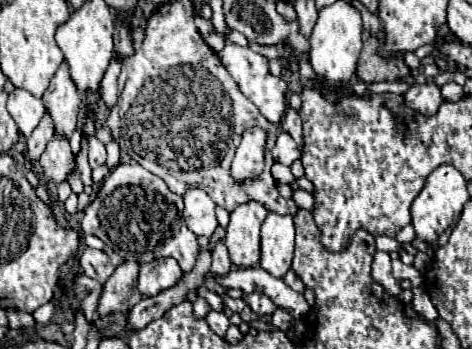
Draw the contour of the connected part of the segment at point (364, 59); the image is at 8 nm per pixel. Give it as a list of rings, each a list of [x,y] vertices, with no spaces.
[[[364,37],[364,47],[358,59],[358,69],[356,77],[362,83],[378,83],[378,81],[396,81],[408,75],[408,67],[404,61],[392,57],[392,59],[382,59],[376,55],[380,41],[376,37]]]

